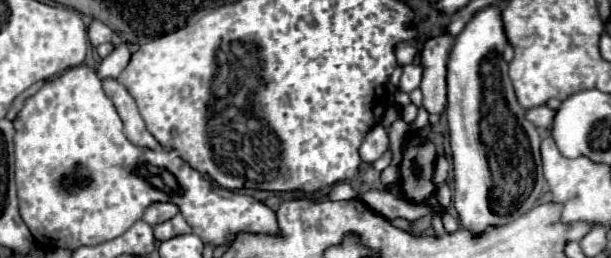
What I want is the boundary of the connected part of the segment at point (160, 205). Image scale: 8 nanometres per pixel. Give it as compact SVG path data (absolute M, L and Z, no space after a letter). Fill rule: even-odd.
M157 202L157 204L151 204L151 206L145 210L143 220L145 220L147 224L155 226L155 224L161 224L161 222L173 218L177 212L179 212L179 208L177 208L175 204L171 204L171 202Z

